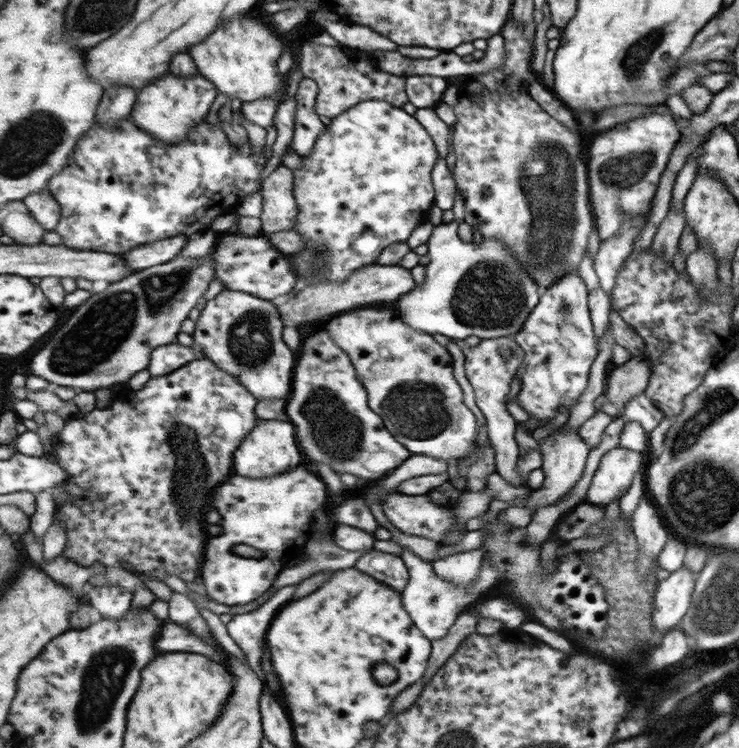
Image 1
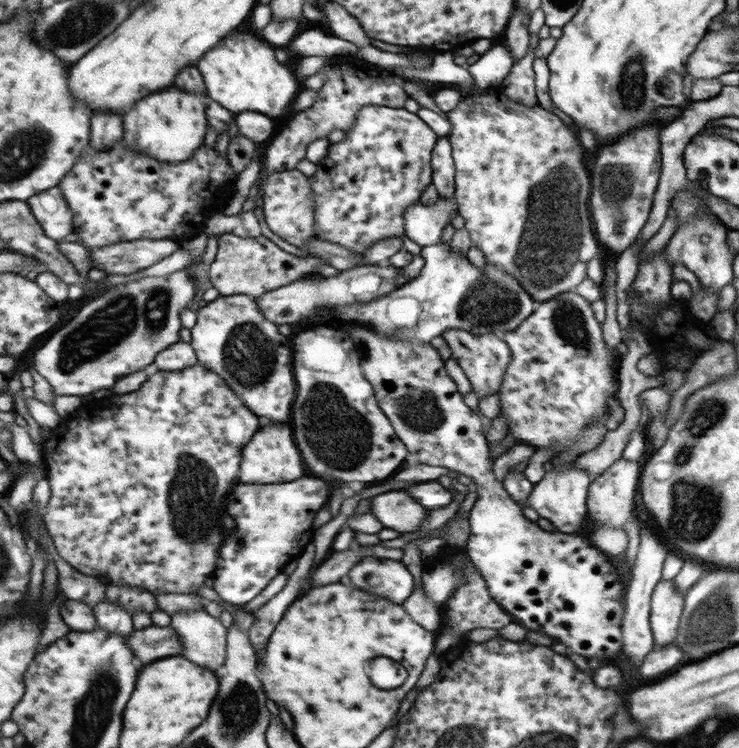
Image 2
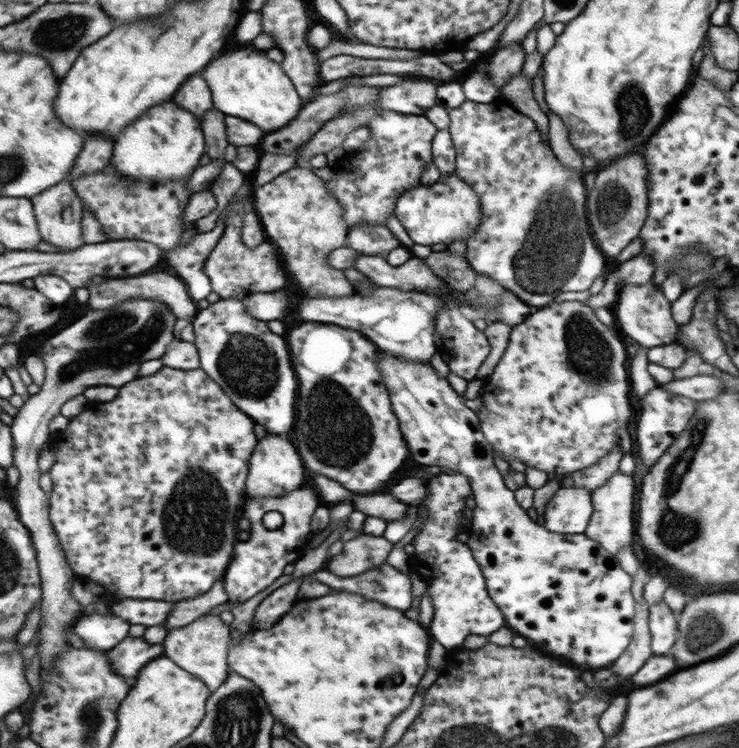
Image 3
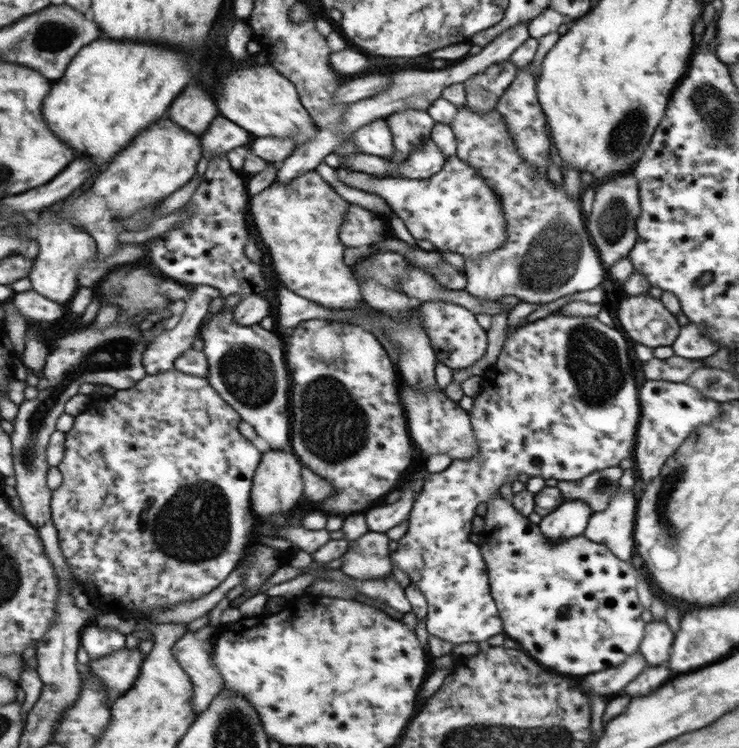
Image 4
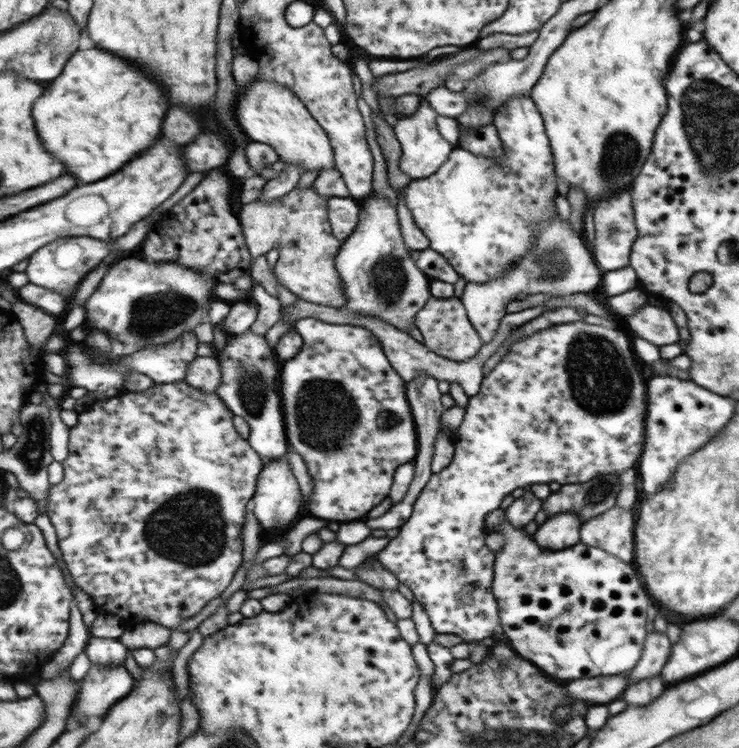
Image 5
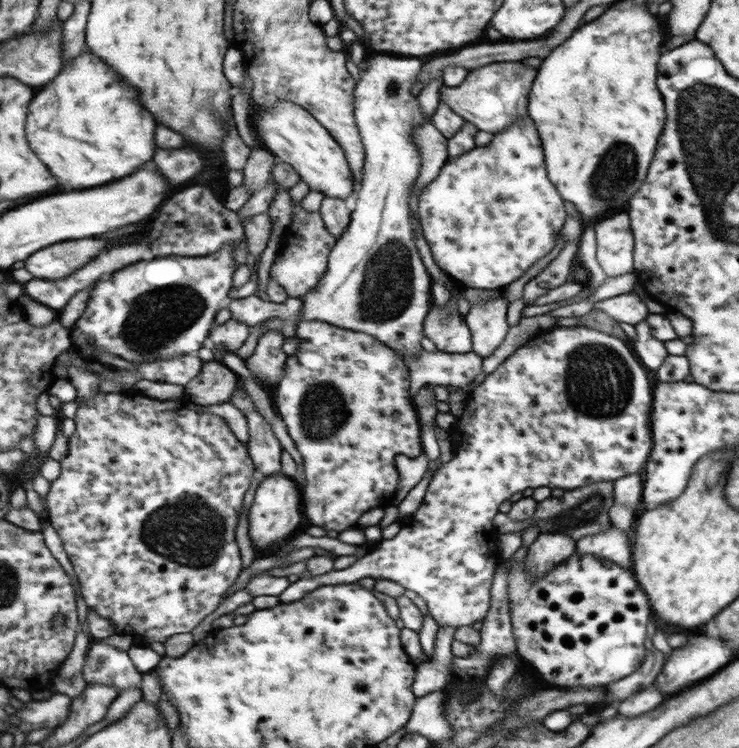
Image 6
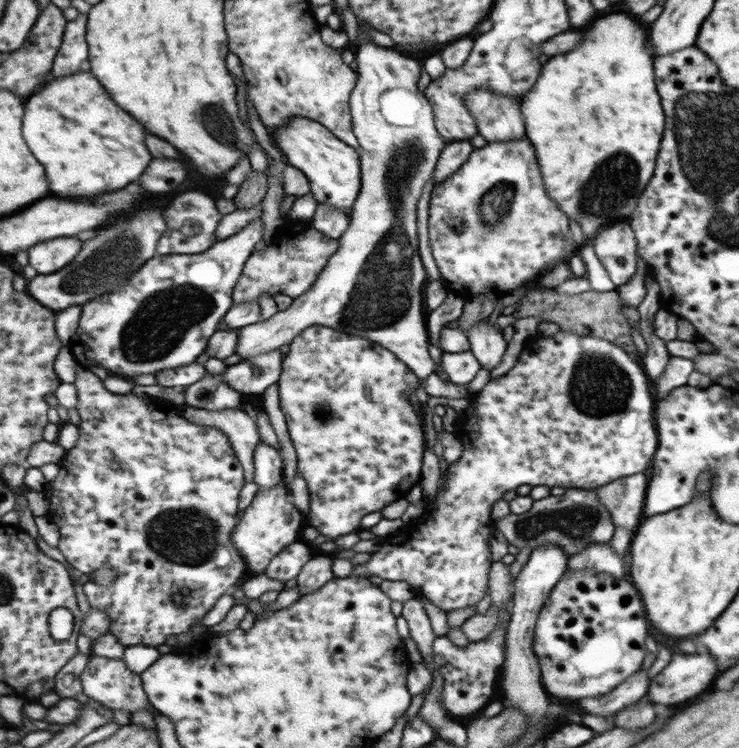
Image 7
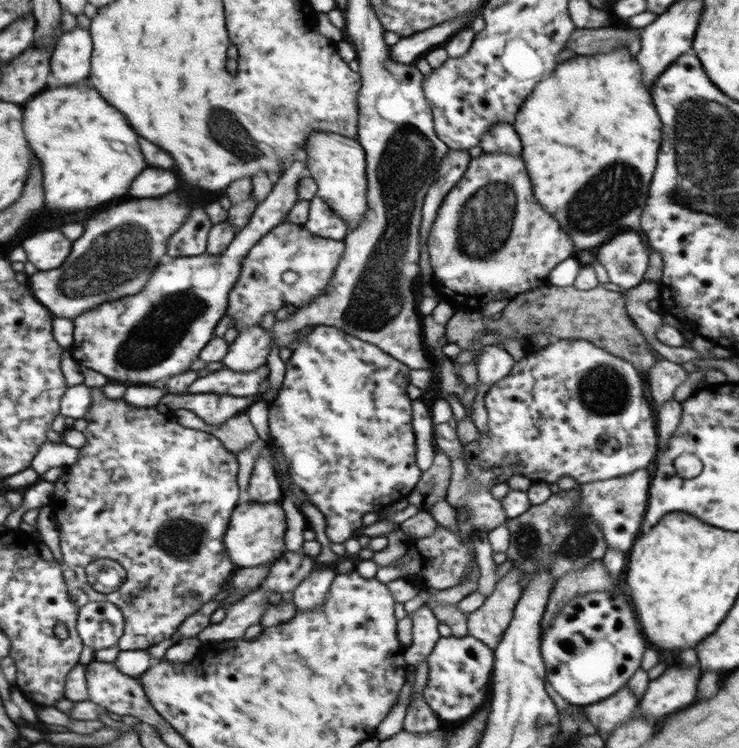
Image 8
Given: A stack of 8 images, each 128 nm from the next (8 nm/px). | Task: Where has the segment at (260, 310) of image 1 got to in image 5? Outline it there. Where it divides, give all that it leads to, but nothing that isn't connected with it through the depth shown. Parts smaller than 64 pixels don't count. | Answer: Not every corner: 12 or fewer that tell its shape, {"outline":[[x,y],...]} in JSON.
{"outline":[[226,335],[218,395],[266,462],[290,451],[264,335]]}

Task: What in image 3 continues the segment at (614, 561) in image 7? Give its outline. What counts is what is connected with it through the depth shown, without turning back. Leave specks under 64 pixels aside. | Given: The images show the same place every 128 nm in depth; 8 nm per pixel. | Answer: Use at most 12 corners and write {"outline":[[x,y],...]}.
{"outline":[[615,471],[590,492],[585,535],[617,554],[632,543],[633,480]]}

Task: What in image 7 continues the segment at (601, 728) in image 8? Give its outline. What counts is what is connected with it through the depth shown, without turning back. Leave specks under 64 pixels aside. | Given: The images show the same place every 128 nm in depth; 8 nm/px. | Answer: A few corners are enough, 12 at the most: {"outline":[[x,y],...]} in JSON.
{"outline":[[638,670],[597,698],[580,698],[579,710],[611,715],[647,692],[647,670]]}

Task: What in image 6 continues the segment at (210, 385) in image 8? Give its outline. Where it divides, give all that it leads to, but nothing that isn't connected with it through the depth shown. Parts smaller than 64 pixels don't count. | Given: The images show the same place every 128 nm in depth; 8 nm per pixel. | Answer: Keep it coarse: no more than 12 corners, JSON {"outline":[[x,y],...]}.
{"outline":[[263,333],[243,360],[257,383],[272,389],[287,356],[281,333]]}

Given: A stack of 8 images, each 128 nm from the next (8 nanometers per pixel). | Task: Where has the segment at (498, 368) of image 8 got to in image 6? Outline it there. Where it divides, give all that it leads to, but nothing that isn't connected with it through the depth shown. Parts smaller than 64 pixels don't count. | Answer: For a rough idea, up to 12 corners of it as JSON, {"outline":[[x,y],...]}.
{"outline":[[504,290],[469,307],[472,350],[481,358],[505,340]]}

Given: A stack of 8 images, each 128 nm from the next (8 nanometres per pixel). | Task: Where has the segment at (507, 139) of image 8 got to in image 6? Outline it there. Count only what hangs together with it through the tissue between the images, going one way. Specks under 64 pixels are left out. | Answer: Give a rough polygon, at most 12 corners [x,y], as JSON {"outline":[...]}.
{"outline":[[536,68],[469,70],[439,101],[492,135],[526,116]]}

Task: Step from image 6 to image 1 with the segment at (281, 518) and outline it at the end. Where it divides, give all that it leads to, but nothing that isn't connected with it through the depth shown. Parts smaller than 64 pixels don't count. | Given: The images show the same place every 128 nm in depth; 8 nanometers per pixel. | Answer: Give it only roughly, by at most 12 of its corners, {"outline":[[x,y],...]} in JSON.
{"outline":[[256,420],[234,472],[263,478],[301,460],[289,422]]}

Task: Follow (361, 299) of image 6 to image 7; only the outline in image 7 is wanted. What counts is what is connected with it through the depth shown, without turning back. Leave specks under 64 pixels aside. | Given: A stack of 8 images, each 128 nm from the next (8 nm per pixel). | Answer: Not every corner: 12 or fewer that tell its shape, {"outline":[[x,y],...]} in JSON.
{"outline":[[361,32],[360,187],[317,280],[238,328],[241,360],[311,325],[433,372],[415,215],[445,141],[421,61]]}

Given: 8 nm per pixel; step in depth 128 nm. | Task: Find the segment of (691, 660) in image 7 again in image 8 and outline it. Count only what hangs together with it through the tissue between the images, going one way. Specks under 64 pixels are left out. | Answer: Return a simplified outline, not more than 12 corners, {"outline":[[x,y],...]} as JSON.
{"outline":[[671,666],[638,700],[641,716],[661,720],[689,706],[699,668]]}

